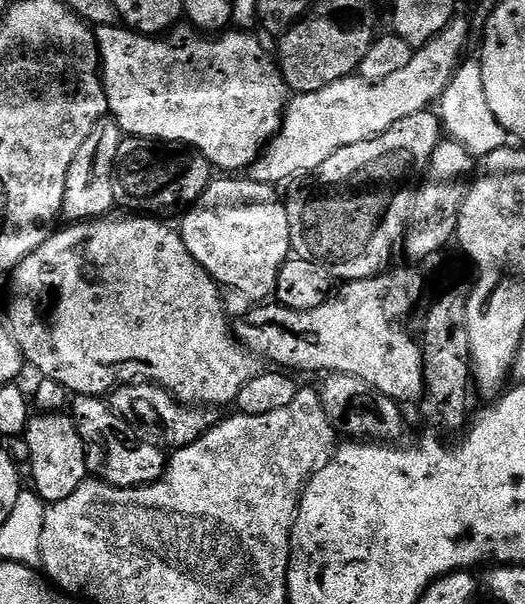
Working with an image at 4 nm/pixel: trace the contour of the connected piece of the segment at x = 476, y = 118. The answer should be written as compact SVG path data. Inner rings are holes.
M464 60L448 83L447 89L441 95L437 103L437 113L444 132L463 144L475 159L483 159L487 153L493 153L495 149L506 146L509 135L487 103L486 94L483 92L482 71L478 60Z

